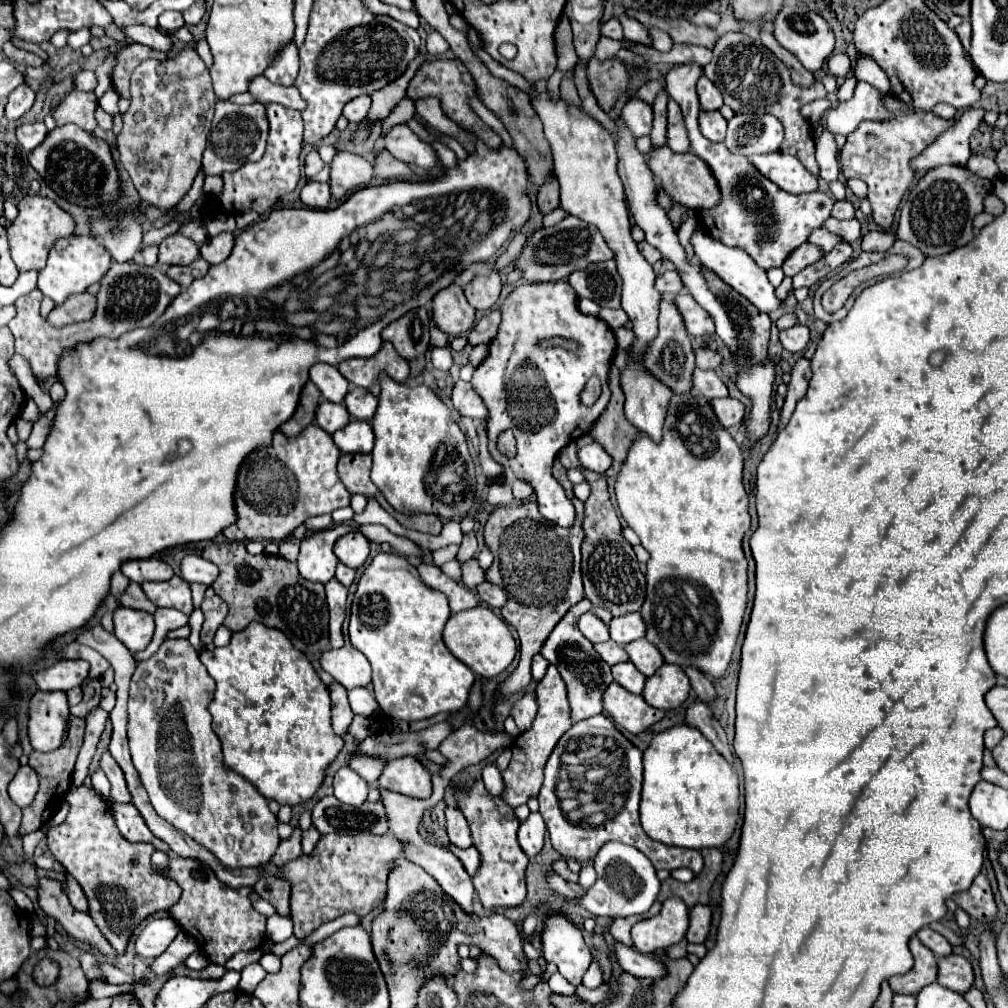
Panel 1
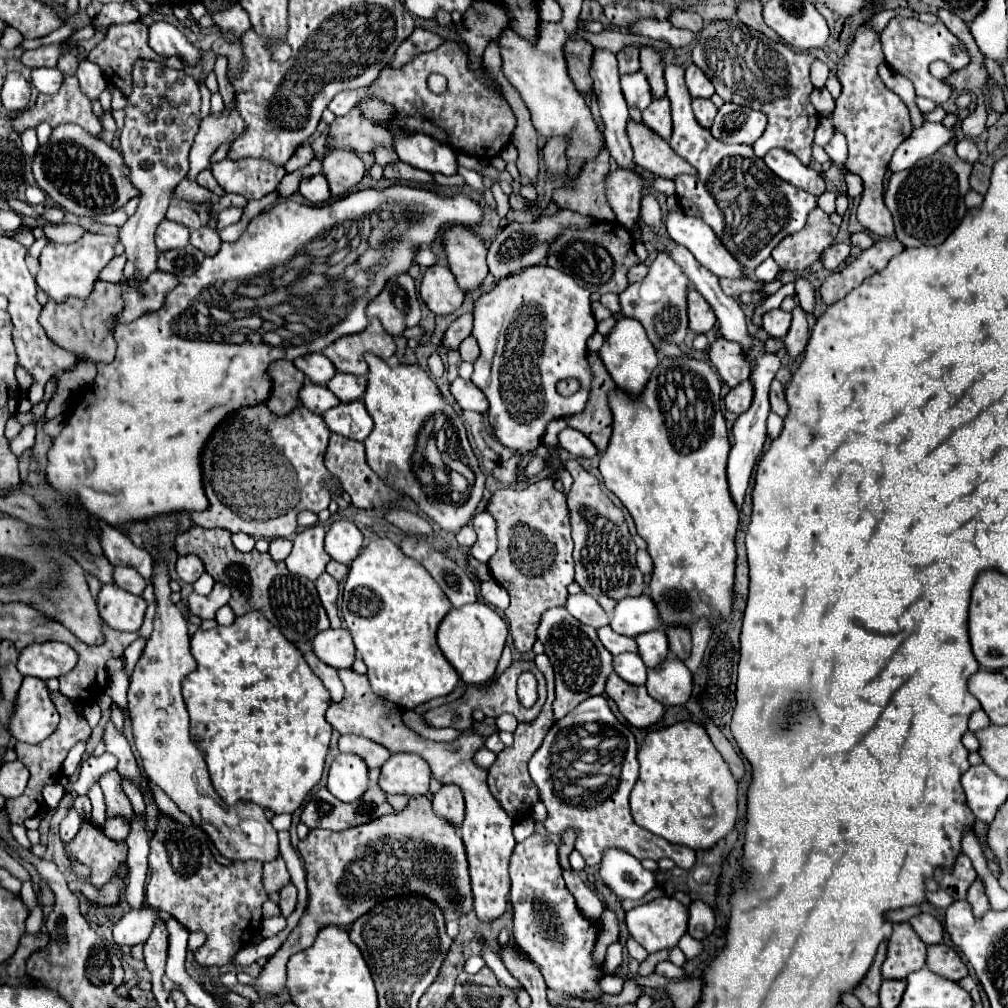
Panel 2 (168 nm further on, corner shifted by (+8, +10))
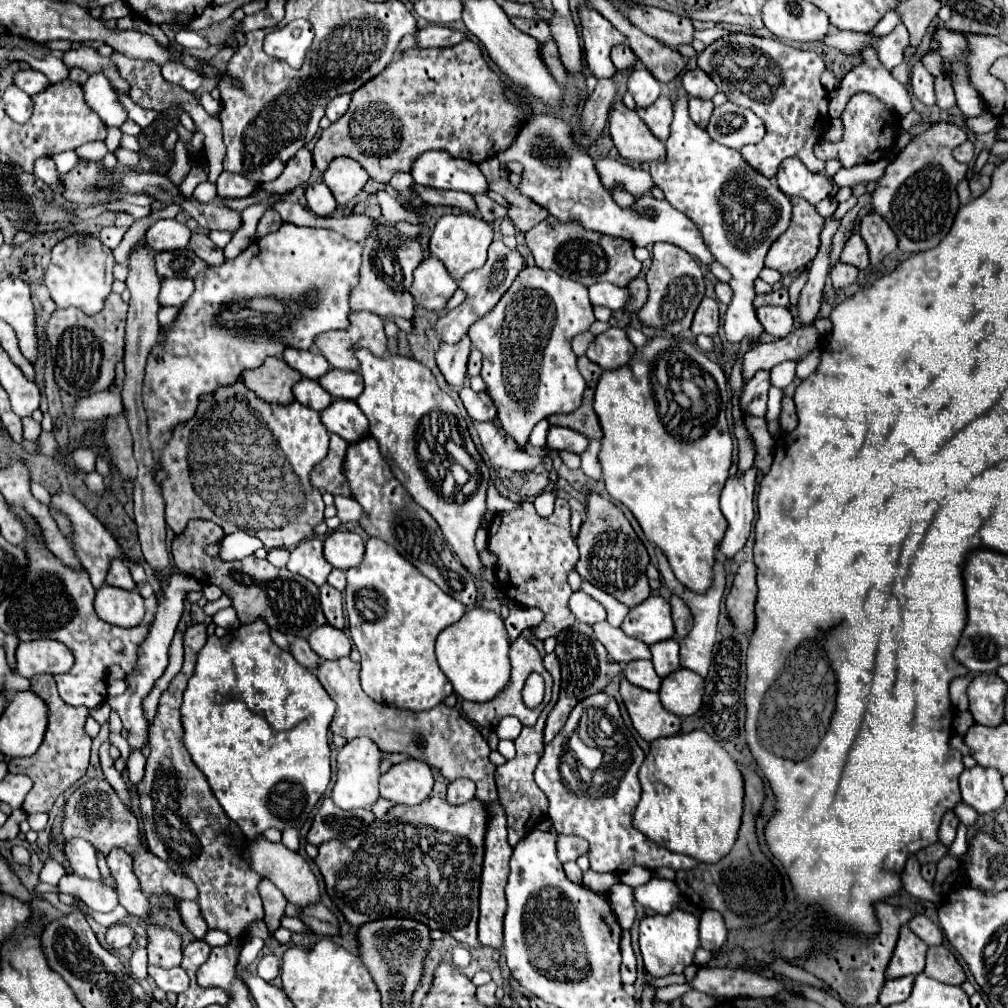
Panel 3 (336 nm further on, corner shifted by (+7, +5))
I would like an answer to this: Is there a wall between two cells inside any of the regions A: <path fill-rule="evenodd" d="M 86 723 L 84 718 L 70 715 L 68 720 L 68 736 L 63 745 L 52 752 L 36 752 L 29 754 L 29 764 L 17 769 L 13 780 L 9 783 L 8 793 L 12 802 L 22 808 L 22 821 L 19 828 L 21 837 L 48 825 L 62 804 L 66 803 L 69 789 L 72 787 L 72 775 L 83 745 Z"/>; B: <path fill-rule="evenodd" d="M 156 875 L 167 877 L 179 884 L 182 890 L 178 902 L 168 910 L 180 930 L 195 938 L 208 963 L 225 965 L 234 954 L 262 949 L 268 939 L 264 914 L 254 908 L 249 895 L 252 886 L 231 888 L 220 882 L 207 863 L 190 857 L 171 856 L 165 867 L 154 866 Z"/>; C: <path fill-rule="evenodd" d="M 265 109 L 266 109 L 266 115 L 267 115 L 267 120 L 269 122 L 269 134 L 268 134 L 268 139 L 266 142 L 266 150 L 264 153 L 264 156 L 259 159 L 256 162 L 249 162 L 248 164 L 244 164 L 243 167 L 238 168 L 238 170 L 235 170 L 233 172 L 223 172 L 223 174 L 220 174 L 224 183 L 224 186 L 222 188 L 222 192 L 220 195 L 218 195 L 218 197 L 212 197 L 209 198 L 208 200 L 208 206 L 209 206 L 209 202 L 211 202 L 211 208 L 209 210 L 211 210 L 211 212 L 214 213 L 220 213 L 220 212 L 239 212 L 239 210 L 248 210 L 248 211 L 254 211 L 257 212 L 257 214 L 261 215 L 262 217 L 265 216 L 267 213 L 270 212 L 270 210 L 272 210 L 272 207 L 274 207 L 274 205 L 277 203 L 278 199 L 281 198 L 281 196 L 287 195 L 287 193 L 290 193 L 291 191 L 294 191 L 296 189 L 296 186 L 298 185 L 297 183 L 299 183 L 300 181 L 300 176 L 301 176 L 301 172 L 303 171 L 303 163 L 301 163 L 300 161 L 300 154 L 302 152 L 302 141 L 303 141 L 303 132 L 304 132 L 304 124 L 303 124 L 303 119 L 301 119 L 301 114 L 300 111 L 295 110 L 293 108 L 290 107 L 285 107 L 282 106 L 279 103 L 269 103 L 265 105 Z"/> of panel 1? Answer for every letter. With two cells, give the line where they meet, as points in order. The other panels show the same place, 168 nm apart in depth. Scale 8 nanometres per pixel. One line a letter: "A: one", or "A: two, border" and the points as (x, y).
A: two, border (27, 765), (35, 772), (38, 778), (38, 786), (33, 799), (22, 808)
B: one
C: one

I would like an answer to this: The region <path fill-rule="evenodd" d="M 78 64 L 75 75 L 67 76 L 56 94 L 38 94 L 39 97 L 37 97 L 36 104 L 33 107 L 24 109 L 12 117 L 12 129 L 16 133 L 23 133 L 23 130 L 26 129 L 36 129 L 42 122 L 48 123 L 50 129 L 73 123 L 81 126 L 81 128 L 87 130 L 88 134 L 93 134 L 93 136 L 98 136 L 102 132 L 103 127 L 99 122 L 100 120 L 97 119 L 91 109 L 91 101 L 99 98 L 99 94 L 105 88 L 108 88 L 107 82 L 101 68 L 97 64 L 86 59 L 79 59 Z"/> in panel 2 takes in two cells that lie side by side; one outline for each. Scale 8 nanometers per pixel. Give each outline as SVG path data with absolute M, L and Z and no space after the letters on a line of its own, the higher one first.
M79 59L78 64L79 66L77 66L77 71L74 76L78 78L82 94L88 96L90 101L99 98L99 94L105 88L108 88L101 68L86 59Z
M67 76L63 81L60 90L56 94L38 94L36 104L29 108L20 111L12 117L12 129L16 133L23 133L26 129L36 129L36 127L42 123L48 123L50 129L56 128L60 125L67 125L68 123L73 123L75 125L81 126L81 128L87 130L88 134L93 134L93 136L98 136L103 127L100 120L93 113L91 109L91 101L88 96L82 94L80 90L80 84L76 76Z

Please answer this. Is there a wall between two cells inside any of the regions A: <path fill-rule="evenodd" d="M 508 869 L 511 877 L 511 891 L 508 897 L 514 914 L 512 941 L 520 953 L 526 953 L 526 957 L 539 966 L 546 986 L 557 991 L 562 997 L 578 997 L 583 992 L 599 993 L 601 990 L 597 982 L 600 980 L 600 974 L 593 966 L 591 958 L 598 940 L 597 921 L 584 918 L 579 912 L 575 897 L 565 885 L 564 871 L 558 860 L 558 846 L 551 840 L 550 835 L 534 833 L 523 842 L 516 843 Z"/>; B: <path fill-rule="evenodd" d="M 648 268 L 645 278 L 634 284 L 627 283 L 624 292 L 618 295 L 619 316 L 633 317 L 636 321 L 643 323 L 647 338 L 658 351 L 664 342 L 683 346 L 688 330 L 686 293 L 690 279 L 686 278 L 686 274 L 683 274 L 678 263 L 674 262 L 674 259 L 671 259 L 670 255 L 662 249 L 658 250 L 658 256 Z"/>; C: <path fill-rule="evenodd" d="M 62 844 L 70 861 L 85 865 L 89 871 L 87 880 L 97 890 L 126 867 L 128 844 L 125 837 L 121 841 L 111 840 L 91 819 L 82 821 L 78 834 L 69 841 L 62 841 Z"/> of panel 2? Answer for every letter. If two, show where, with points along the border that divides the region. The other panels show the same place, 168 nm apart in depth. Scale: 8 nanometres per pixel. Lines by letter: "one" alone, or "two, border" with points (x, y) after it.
A: one
B: one
C: one

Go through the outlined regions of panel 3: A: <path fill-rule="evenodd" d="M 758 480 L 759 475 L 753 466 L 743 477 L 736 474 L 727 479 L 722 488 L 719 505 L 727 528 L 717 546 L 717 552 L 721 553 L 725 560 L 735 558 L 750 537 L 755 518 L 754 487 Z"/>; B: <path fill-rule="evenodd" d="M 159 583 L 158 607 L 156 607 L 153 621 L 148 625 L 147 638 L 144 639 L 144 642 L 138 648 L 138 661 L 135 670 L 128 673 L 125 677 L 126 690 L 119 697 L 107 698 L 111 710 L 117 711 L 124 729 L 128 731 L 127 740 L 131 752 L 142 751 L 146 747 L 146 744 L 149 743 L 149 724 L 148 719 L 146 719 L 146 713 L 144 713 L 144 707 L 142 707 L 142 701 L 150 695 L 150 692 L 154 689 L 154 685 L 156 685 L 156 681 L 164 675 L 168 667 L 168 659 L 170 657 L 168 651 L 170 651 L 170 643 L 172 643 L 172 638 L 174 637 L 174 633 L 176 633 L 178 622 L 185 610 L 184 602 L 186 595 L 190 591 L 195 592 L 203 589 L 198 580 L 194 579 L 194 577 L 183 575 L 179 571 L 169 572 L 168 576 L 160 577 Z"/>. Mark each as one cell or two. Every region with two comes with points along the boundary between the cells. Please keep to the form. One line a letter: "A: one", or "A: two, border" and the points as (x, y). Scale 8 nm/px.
A: one
B: one

